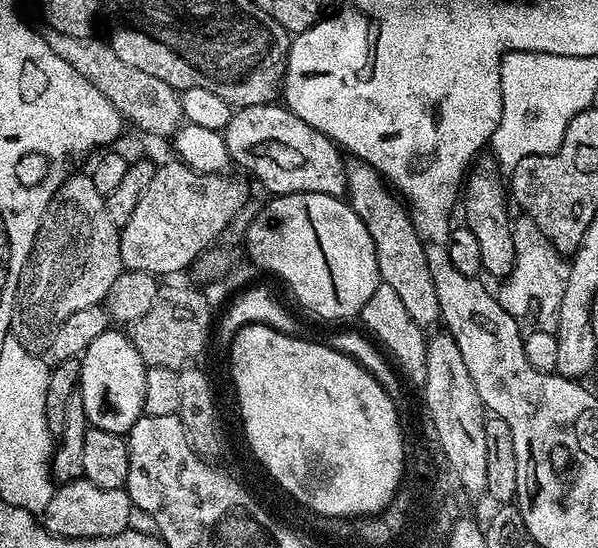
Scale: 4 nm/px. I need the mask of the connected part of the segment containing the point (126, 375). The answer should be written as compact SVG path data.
M120 329L103 331L84 350L80 360L80 382L78 394L82 397L84 412L89 424L98 430L127 436L128 430L144 414L146 373L138 349L134 349L131 338Z

